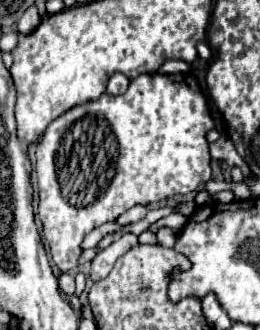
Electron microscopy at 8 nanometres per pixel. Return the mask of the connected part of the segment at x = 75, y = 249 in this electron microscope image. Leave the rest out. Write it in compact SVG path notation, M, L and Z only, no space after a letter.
M140 74L130 82L130 86L124 94L120 94L120 96L102 94L100 100L76 106L76 108L68 110L64 116L56 118L46 128L44 136L40 138L40 142L36 146L36 172L38 172L38 194L40 194L38 216L40 216L44 238L50 244L50 252L52 252L52 258L54 258L56 266L62 272L68 272L68 270L76 268L78 266L78 256L82 252L80 244L82 244L84 236L88 232L92 232L96 226L102 226L106 222L116 220L128 208L132 208L136 204L160 202L160 200L176 196L176 194L188 194L192 190L198 190L200 184L206 184L210 180L210 154L208 154L208 142L206 142L206 132L210 128L214 128L214 120L208 112L206 98L204 98L204 94L202 94L202 90L200 90L200 86L198 86L198 82L194 80L192 74Z

